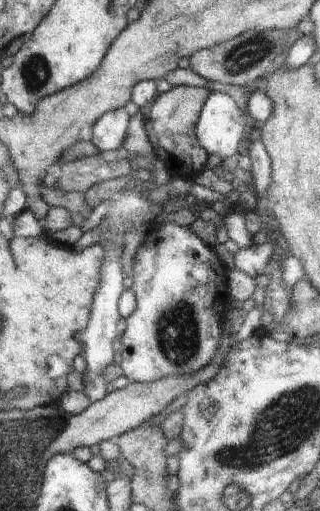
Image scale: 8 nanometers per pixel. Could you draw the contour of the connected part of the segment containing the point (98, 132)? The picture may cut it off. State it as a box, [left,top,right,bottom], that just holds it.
[92,108,130,152]

